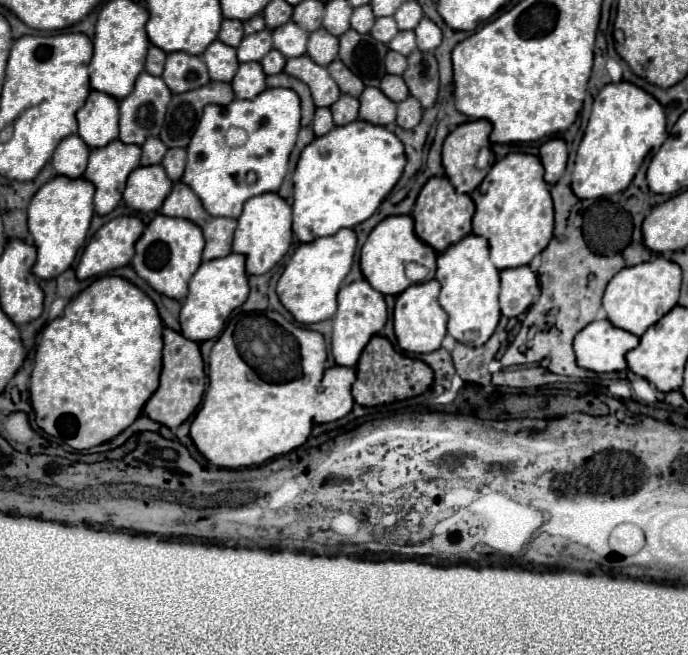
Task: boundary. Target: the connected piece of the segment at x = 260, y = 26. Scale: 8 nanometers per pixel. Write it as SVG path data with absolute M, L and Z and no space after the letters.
M254 16L252 20L246 20L244 22L244 34L246 36L250 36L250 34L254 34L254 32L260 32L260 30L264 30L266 28L266 24L264 24L264 18L262 16Z

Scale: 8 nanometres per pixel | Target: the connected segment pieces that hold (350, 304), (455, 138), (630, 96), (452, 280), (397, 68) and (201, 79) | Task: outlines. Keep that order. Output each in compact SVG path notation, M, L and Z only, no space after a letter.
M366 280L346 284L338 292L338 312L334 314L334 334L332 334L332 356L338 366L354 368L368 340L376 336L386 324L386 302L380 292L376 292Z
M472 120L454 128L444 140L442 164L456 192L470 194L488 174L488 170L476 168L476 156L482 146L490 146L490 130L492 124L488 120Z
M630 82L608 84L594 100L590 122L576 152L572 172L572 192L580 198L612 196L628 188L644 156L668 138L662 104Z
M470 234L458 244L450 246L446 252L442 252L438 256L436 280L442 286L440 306L448 314L448 334L470 348L486 344L500 320L500 274L488 258L488 240Z
M390 50L386 56L386 72L388 74L402 74L404 68L406 68L406 56Z
M172 52L166 58L166 68L162 80L168 84L172 94L188 92L210 82L206 64L200 56L190 56L186 52Z

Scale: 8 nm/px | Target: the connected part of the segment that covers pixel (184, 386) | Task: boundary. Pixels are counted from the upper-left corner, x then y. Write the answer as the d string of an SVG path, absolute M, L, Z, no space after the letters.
M166 328L164 330L164 352L162 352L162 376L160 386L152 394L152 398L144 406L144 414L158 422L168 426L170 430L178 428L182 422L186 422L192 412L202 402L206 390L206 374L204 374L204 362L200 356L200 348L196 342L184 338L182 334Z

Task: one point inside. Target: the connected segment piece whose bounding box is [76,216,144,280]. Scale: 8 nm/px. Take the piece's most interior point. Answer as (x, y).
(112, 247)

